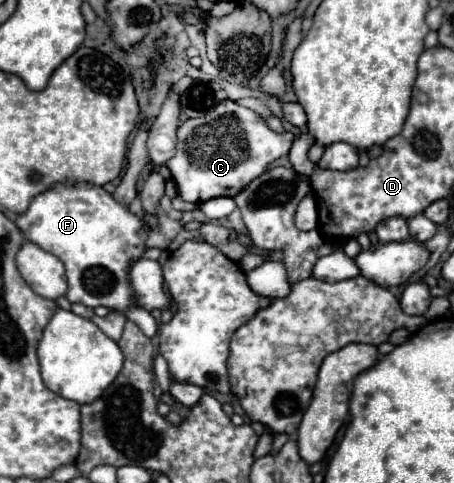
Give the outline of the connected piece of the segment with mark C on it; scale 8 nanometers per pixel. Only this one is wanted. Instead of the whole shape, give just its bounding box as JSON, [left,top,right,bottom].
[166,99,294,203]

